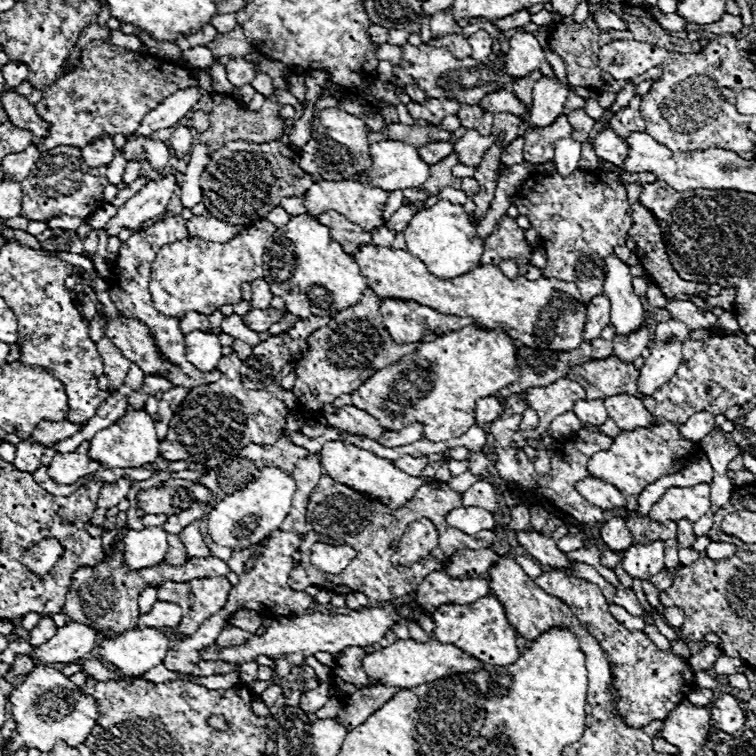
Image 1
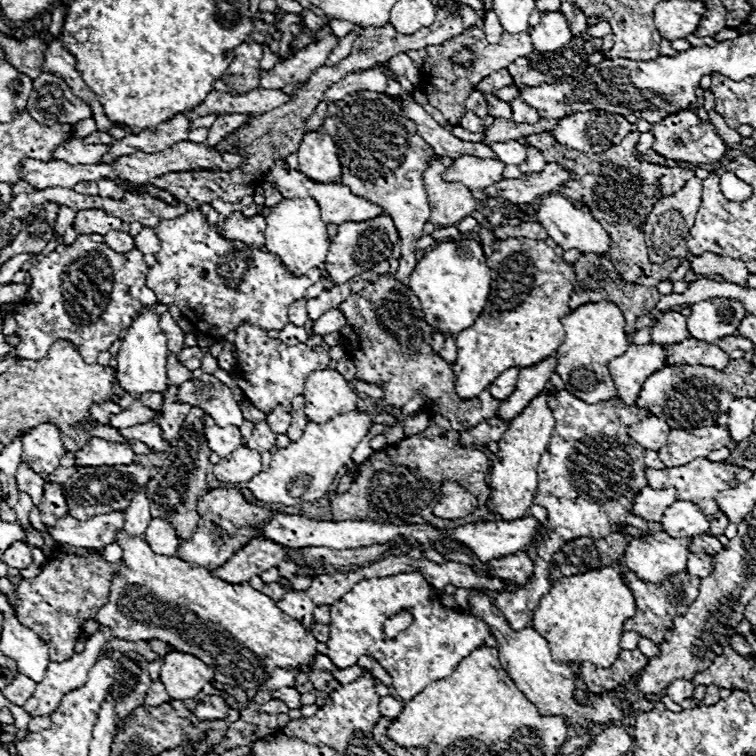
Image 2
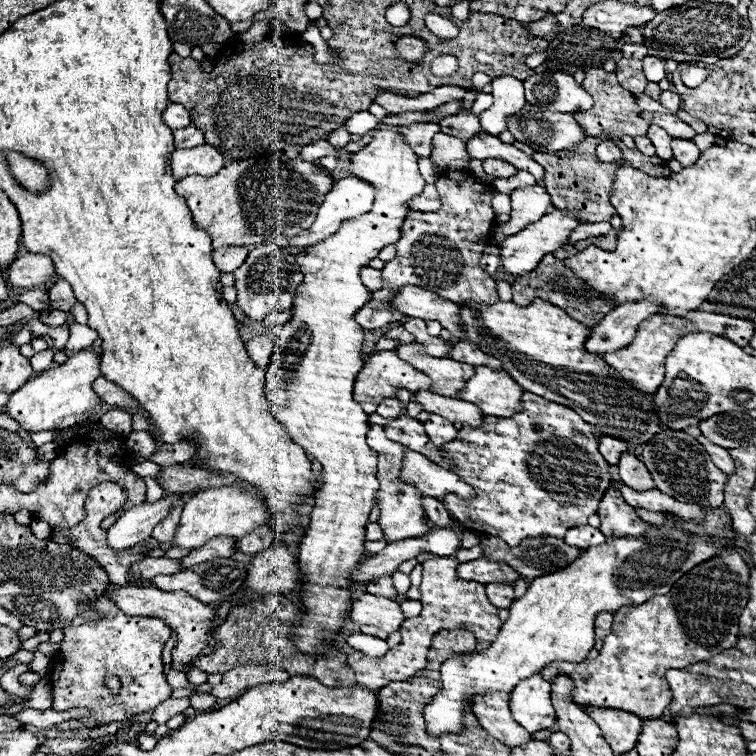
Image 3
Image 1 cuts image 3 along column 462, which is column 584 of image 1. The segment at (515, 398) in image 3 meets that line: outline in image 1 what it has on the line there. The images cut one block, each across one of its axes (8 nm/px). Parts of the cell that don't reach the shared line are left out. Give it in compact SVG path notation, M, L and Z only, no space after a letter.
M560 378L558 382L546 388L528 388L524 394L526 394L528 406L538 414L539 426L524 433L519 430L514 434L516 440L530 438L544 440L543 434L536 438L536 430L546 430L556 416L570 412L576 400L586 398L586 390L576 380L568 380L568 378Z

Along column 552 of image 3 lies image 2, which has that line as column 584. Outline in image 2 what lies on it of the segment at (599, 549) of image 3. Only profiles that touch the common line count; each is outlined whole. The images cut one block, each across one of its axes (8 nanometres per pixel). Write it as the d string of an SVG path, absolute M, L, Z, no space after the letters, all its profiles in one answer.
M614 562L610 566L602 566L584 574L576 574L572 578L560 578L552 584L550 592L544 594L536 614L532 614L532 626L538 630L550 644L552 656L558 662L592 662L594 666L608 668L616 662L620 654L620 636L624 632L624 622L636 614L636 600L632 590L622 578L622 562Z

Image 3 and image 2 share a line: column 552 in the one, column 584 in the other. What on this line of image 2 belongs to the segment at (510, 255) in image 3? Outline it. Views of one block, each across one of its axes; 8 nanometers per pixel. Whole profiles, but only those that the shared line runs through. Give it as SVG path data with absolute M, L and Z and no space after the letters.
M550 192L546 196L542 196L540 200L536 200L536 222L540 222L548 236L562 248L562 250L570 250L576 248L580 252L592 252L592 254L606 254L610 248L610 236L608 232L600 226L598 220L594 220L594 216L582 208L576 208L572 202L568 202L564 196Z

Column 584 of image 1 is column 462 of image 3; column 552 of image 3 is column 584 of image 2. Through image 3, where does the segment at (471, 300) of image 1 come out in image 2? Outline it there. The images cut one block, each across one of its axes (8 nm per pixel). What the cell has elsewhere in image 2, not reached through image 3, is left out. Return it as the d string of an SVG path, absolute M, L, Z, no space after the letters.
M606 300L598 304L584 304L572 310L572 314L564 316L560 322L564 326L566 338L558 350L556 374L564 380L566 390L588 404L616 398L616 384L608 372L608 362L622 356L630 344L624 330L626 318L622 316L620 308Z

